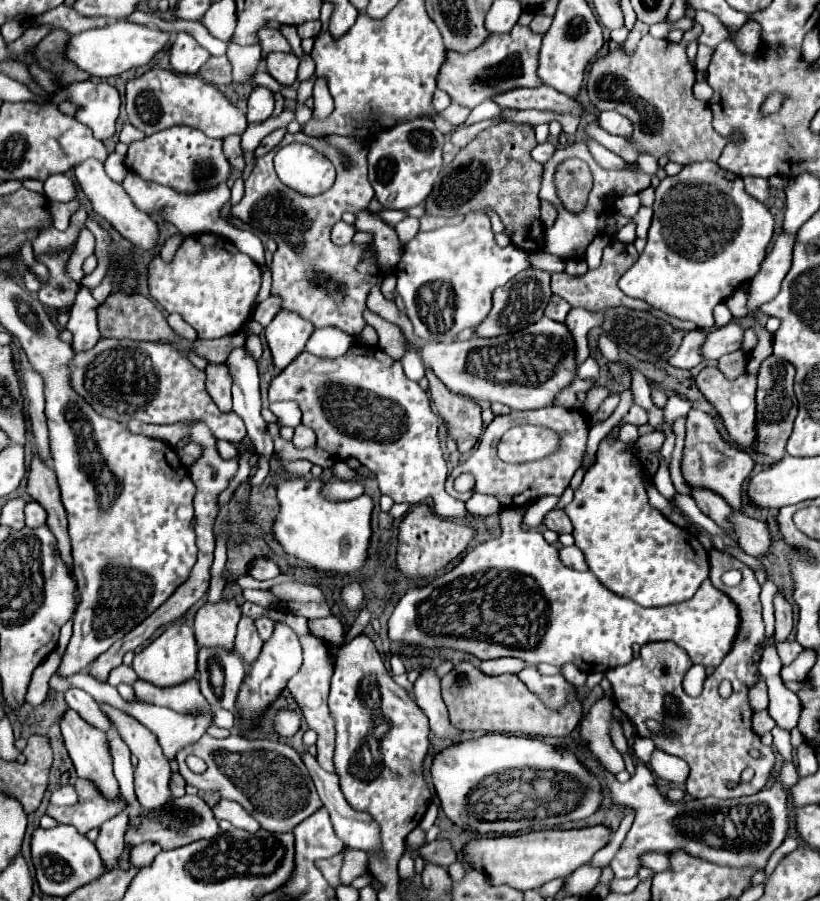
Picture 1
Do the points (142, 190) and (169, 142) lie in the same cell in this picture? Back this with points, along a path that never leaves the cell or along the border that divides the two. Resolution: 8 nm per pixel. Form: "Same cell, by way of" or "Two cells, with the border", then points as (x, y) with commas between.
Two cells, with the border (128, 171), (133, 171), (145, 180), (156, 182), (179, 192), (195, 193), (206, 191), (209, 188), (217, 187), (217, 184), (225, 183)

